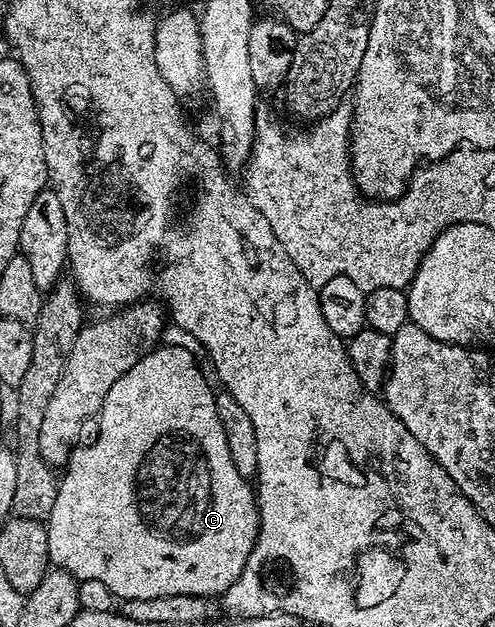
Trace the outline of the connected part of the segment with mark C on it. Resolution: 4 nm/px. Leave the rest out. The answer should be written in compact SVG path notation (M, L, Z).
M157 346L149 355L143 356L137 362L137 366L133 366L133 370L129 370L125 374L121 374L121 378L117 378L117 382L113 382L113 390L109 390L109 394L105 394L105 402L103 409L100 410L97 423L99 423L99 433L95 436L92 444L84 443L82 446L76 447L71 453L71 457L67 459L65 471L62 473L59 481L59 489L57 490L57 502L53 502L53 510L46 518L47 533L49 534L49 558L51 564L56 569L63 569L74 576L76 580L96 580L97 582L105 582L105 586L109 586L109 590L120 601L132 600L133 598L165 598L165 594L193 594L194 596L209 596L212 598L222 597L225 590L229 590L229 586L233 586L233 582L237 582L237 578L241 578L241 570L245 570L245 562L249 562L249 554L255 545L255 539L259 533L259 506L257 503L257 492L253 487L252 481L248 477L237 474L237 466L233 466L233 457L229 455L229 442L225 442L225 430L221 426L221 418L217 414L217 406L215 405L216 393L211 392L211 388L207 385L205 377L199 373L199 364L195 361L195 356L187 348L163 348Z

